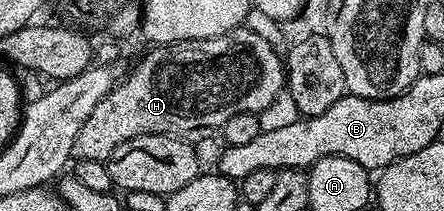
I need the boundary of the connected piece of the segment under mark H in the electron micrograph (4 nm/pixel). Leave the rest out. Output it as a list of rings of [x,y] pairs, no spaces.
[[[240,28],[238,30],[230,30],[221,36],[213,36],[209,40],[185,40],[184,42],[172,42],[170,46],[155,46],[151,51],[140,60],[135,66],[135,71],[131,75],[124,77],[115,83],[115,87],[109,92],[109,96],[105,96],[101,100],[101,104],[97,104],[97,108],[93,108],[93,112],[89,112],[89,120],[85,120],[85,124],[81,124],[81,132],[77,132],[77,140],[73,151],[74,157],[79,160],[97,160],[98,162],[106,162],[109,155],[114,152],[121,144],[125,144],[125,140],[133,140],[137,136],[145,136],[146,134],[173,134],[176,136],[192,136],[198,130],[211,130],[214,128],[222,128],[225,120],[229,120],[229,116],[237,116],[237,112],[249,112],[250,114],[260,114],[263,110],[270,107],[270,104],[277,99],[277,96],[285,88],[285,62],[279,54],[258,34],[255,30],[247,30],[248,28]]]

